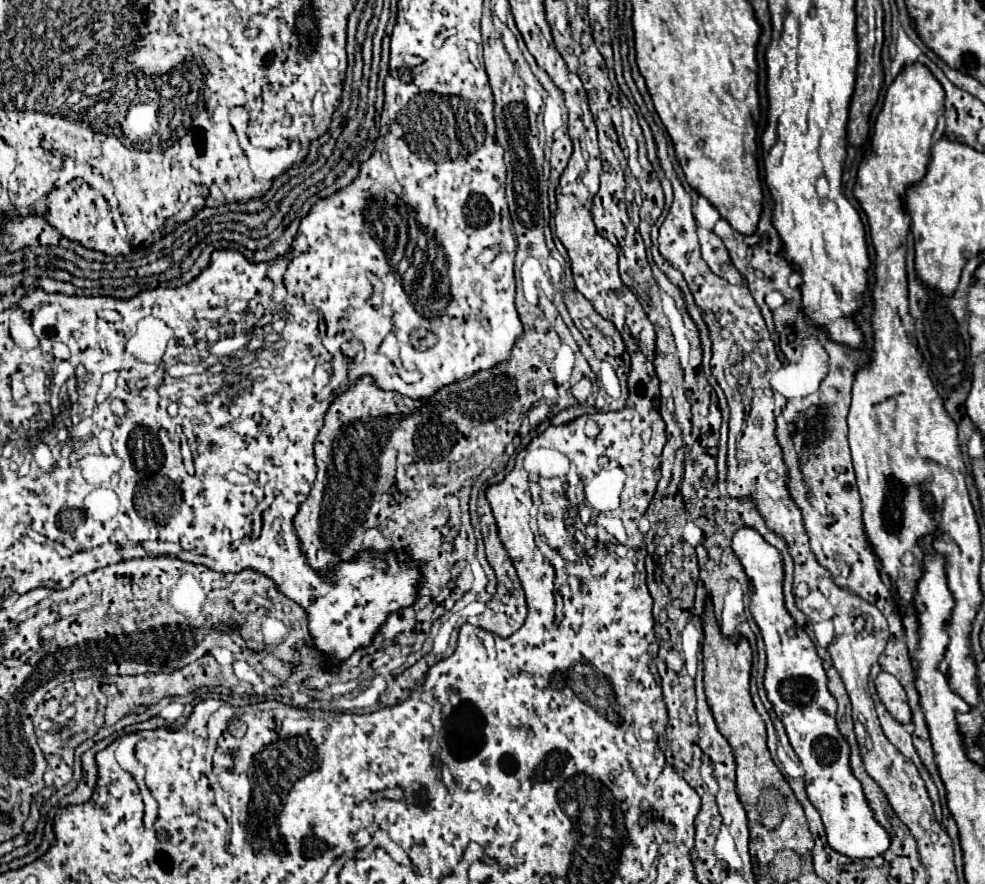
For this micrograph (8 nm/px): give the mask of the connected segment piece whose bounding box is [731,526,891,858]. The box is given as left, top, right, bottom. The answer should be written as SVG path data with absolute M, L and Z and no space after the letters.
M749 526L735 532L731 546L747 572L751 584L751 614L761 628L767 648L767 698L771 700L775 714L781 718L789 742L803 764L807 794L823 818L829 846L849 858L875 858L889 848L891 836L875 820L861 782L851 772L851 750L837 728L837 702L827 690L827 676L815 644L785 608L781 552Z

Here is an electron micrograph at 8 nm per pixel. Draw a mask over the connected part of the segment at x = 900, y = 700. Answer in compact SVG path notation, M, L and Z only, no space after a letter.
M881 672L875 678L875 688L877 688L877 696L881 698L883 706L889 710L889 714L897 722L901 722L901 724L911 722L911 710L909 710L909 704L907 704L905 690L893 674Z

